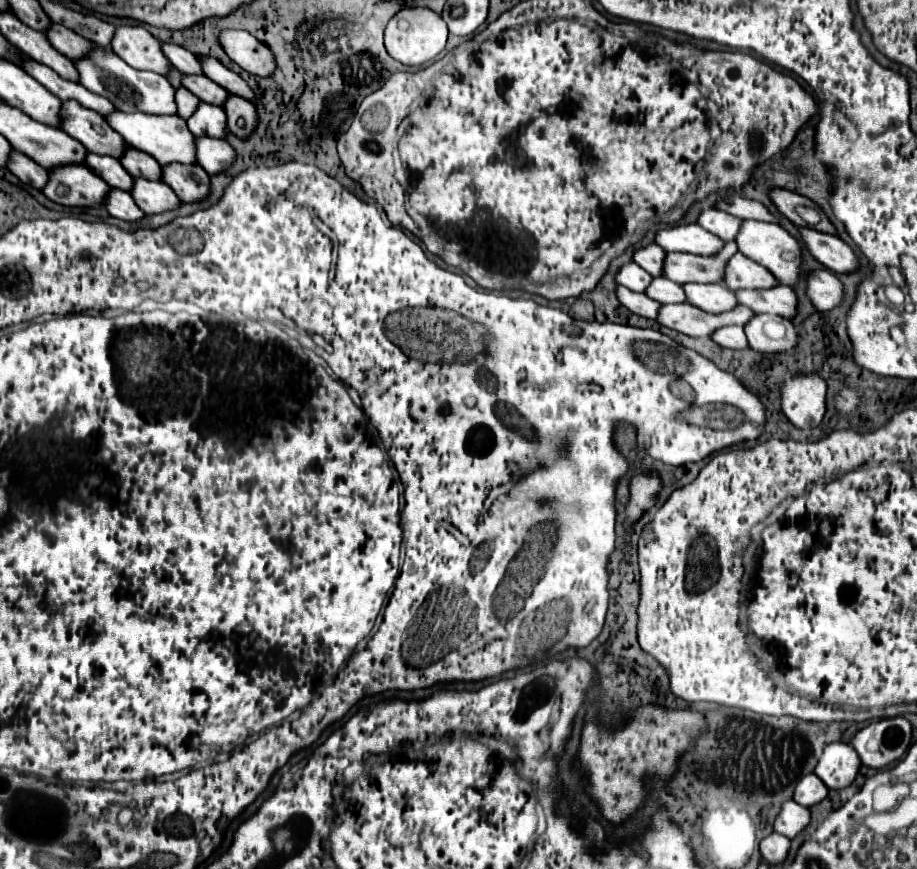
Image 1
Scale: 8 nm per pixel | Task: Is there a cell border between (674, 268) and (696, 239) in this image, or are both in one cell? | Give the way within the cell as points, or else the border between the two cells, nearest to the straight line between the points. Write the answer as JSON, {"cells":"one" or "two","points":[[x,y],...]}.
{"cells":"two","points":[[667,253],[687,252],[690,254],[697,254],[698,256],[715,256],[724,249],[725,243]]}

